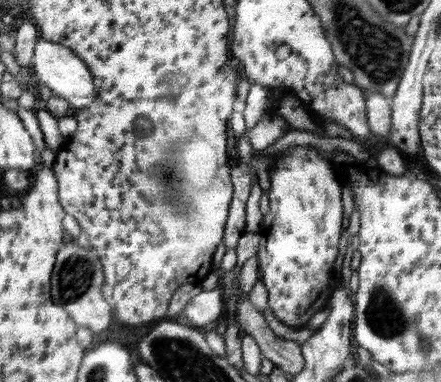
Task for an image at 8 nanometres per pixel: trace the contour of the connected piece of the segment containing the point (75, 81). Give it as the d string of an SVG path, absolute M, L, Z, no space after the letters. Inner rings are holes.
M37 40L29 69L39 83L45 83L51 89L52 95L66 99L72 107L82 108L91 105L96 98L94 77L88 65L64 45L51 43L49 40Z

